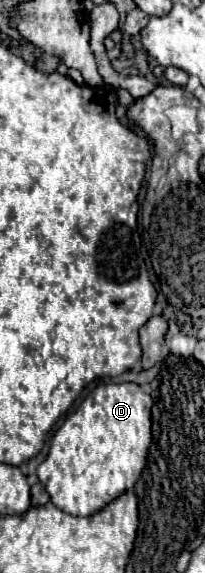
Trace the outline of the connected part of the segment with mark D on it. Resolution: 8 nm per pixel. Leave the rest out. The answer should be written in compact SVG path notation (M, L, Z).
M105 383L65 419L47 459L37 467L55 507L69 515L93 515L135 485L151 445L151 405L151 397L135 383Z

